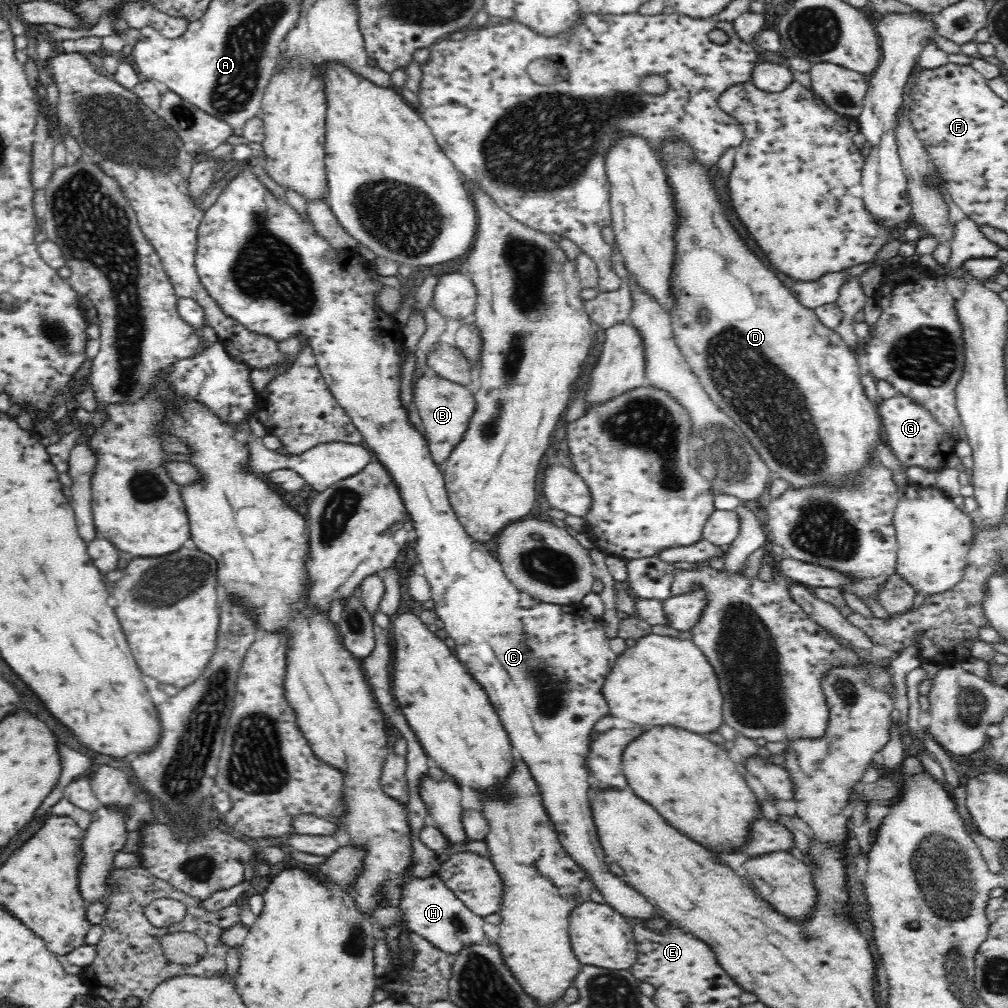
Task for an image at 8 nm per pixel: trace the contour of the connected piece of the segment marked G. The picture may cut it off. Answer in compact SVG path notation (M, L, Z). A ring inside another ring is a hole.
M898 394L892 398L878 402L886 444L901 464L906 467L926 468L938 471L955 456L958 440L937 420L926 405L918 403L913 397Z

